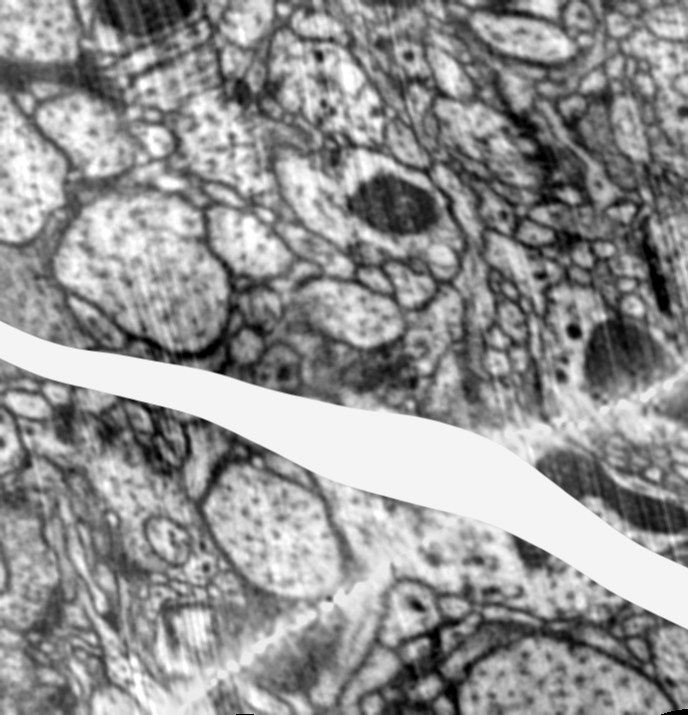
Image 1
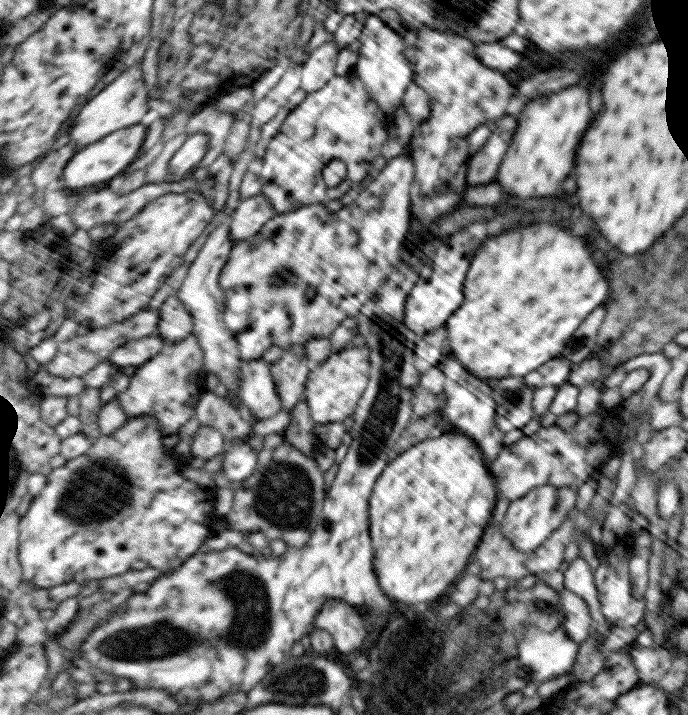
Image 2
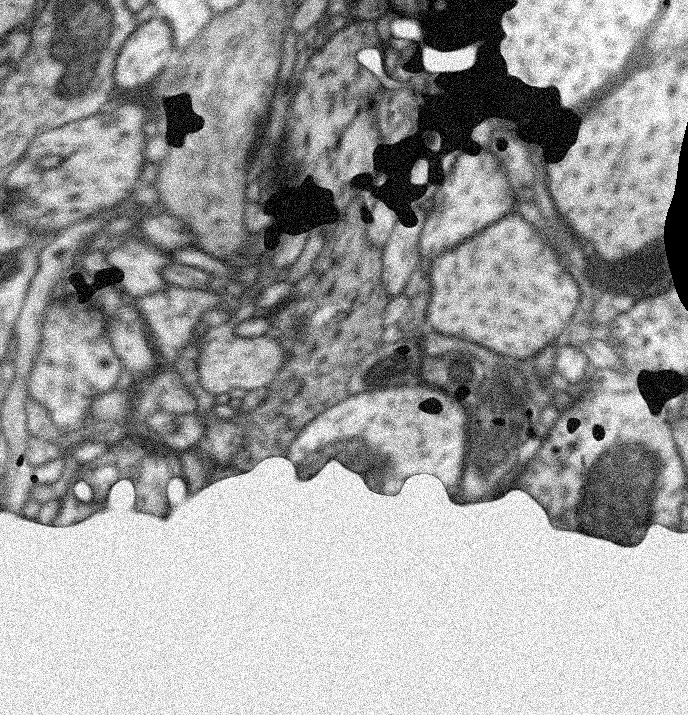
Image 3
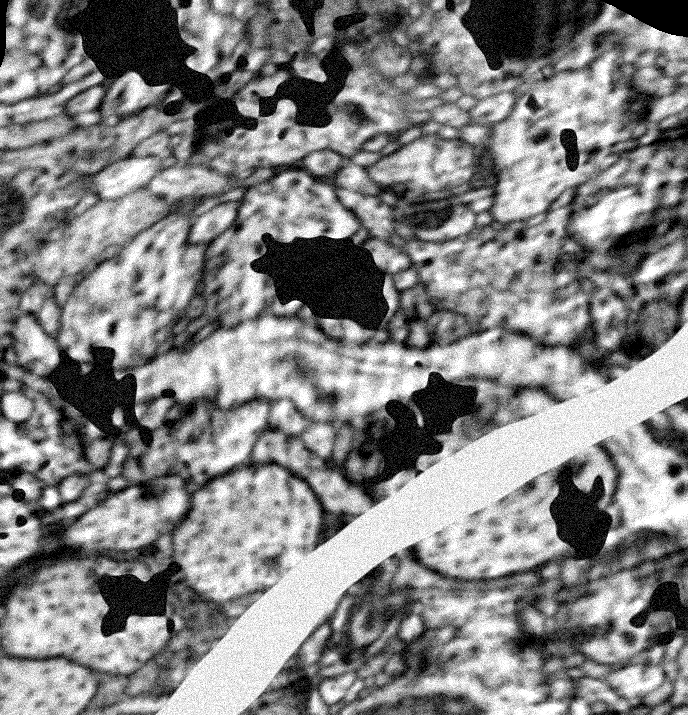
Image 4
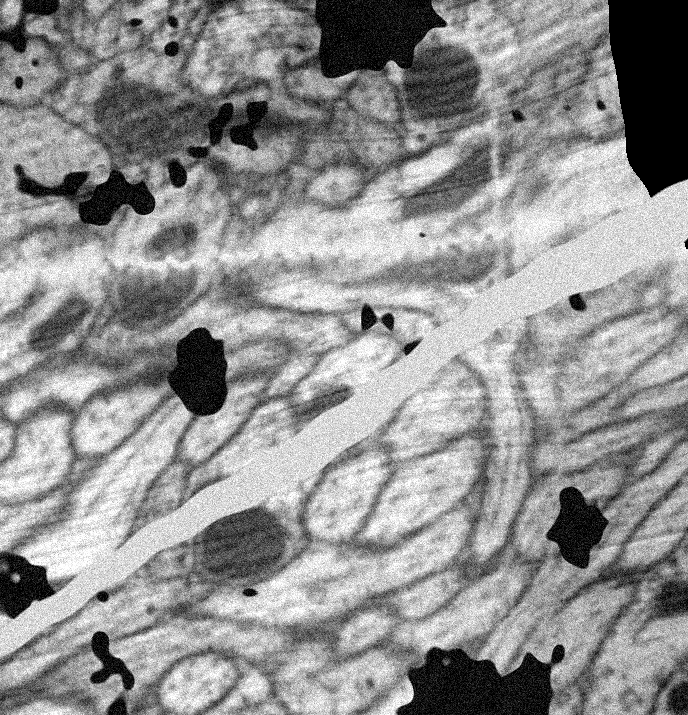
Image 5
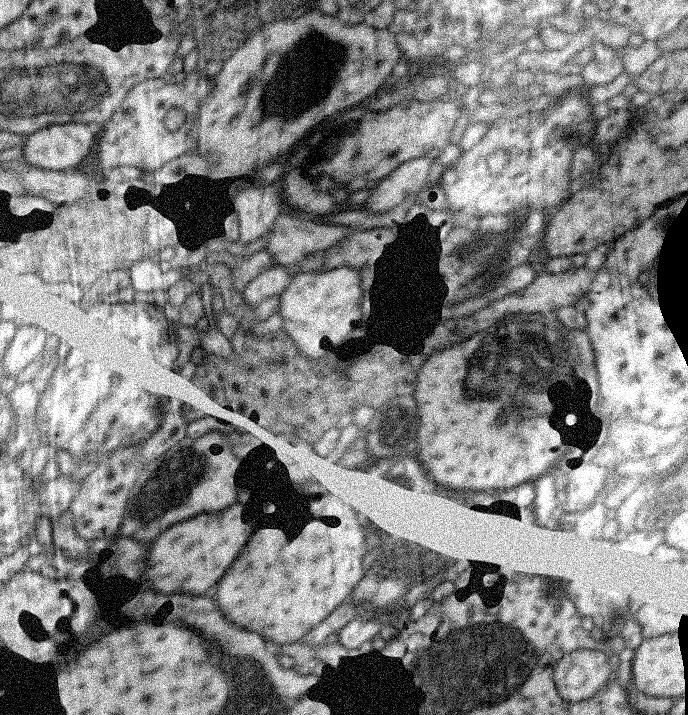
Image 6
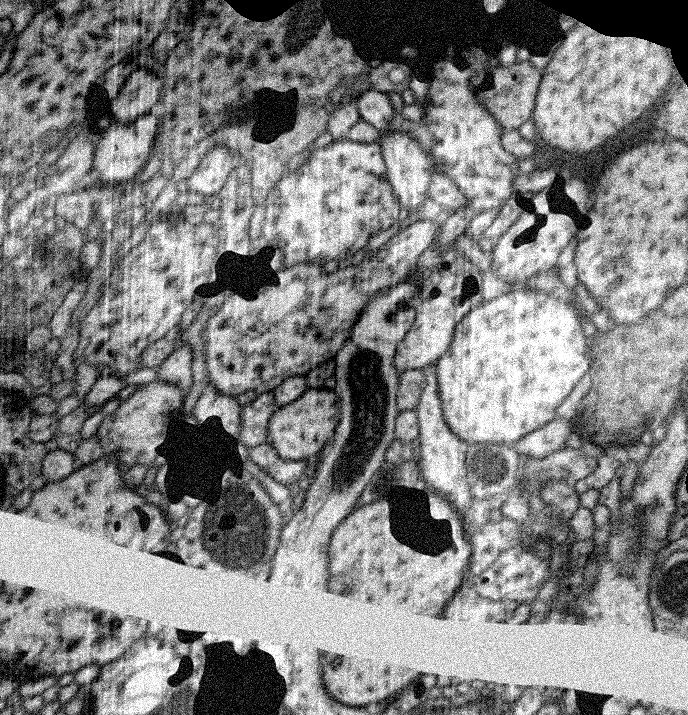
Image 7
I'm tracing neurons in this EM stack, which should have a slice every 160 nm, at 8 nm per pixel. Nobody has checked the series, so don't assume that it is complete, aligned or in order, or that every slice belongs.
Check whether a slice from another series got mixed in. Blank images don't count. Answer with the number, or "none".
5

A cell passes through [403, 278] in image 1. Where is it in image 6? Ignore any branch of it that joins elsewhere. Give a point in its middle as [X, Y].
[365, 248]

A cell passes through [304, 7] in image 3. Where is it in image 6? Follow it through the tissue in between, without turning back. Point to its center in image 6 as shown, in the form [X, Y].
[26, 343]

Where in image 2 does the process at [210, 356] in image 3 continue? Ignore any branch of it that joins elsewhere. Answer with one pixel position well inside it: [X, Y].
[332, 392]

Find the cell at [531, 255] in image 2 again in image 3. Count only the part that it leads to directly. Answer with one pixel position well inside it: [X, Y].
[498, 299]

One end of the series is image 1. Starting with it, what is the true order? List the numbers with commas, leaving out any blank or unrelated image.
1, 2, 7, 4, 6, 3

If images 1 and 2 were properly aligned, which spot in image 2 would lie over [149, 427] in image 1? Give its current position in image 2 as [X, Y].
[533, 404]

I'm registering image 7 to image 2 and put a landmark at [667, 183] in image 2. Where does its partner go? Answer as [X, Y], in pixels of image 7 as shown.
[653, 261]

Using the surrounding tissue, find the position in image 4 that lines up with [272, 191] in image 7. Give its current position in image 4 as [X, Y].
[141, 228]

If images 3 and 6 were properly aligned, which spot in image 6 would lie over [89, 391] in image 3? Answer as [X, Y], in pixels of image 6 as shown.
[408, 148]

